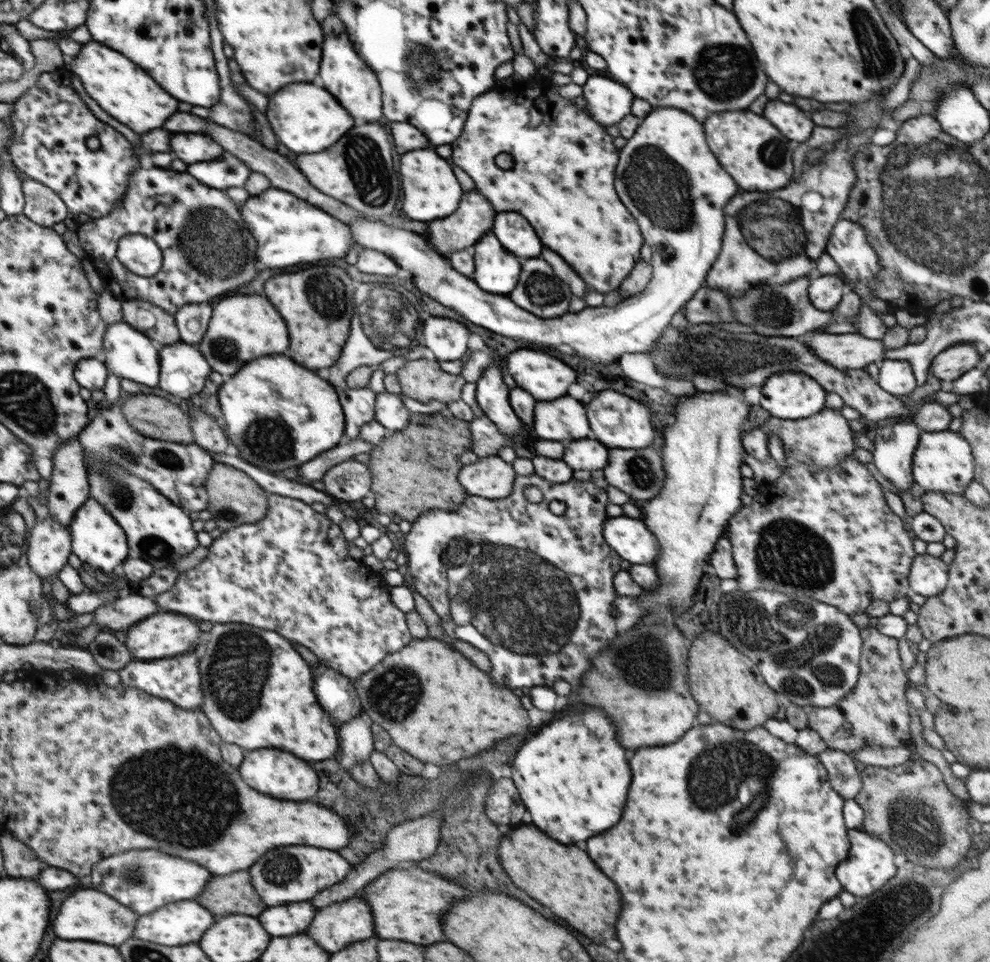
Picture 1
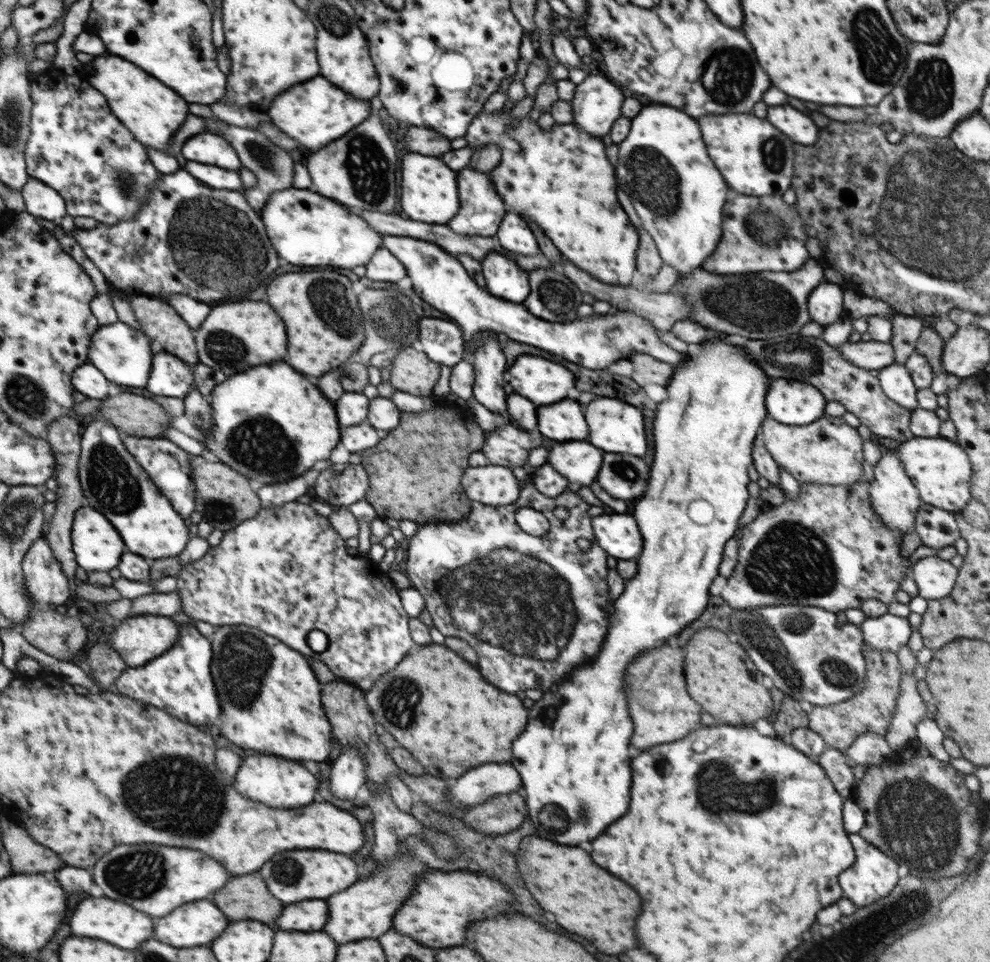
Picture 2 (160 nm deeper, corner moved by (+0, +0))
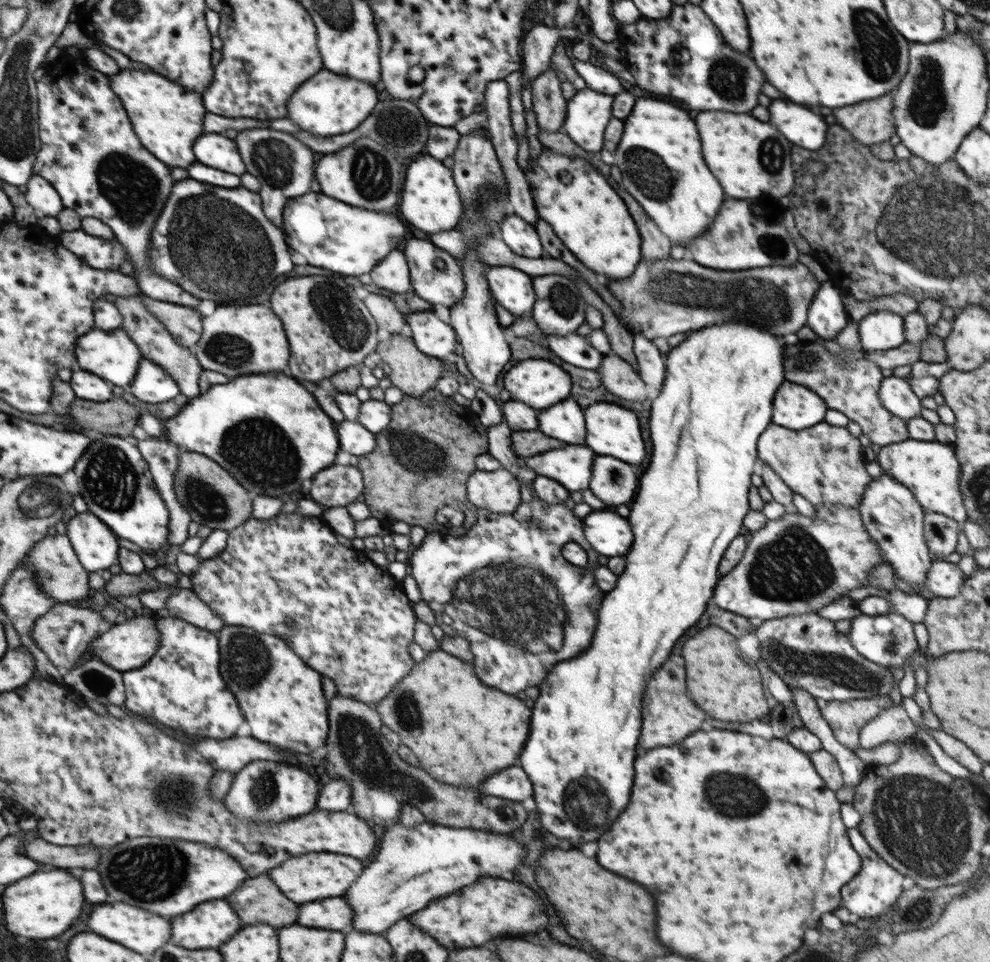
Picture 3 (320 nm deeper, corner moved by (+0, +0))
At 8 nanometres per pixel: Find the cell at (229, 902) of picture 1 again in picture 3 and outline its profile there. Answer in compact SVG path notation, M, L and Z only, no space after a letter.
M268 876L246 880L228 900L246 924L262 922L280 928L298 920L298 904L278 892L278 886Z

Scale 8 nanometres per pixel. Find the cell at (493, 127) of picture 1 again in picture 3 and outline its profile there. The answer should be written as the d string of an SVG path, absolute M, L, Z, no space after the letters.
M543 145L542 152L536 162L529 160L530 167L524 170L529 182L531 194L535 202L538 214L546 221L556 236L566 244L572 254L584 262L590 270L593 270L603 280L622 280L632 276L637 264L642 260L640 250L641 234L636 228L636 222L632 220L624 200L616 194L616 190L608 184L608 180L596 171L589 161L554 153Z

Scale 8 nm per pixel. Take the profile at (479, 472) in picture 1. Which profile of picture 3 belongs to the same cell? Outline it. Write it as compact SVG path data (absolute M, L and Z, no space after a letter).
M502 467L494 472L473 472L467 488L469 501L475 507L496 514L512 514L521 503L519 481L513 472Z

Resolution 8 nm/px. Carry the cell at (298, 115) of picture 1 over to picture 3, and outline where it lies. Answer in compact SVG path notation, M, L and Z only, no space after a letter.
M320 70L316 76L306 80L290 98L288 119L294 120L302 130L314 132L318 136L336 136L358 128L358 124L366 120L378 101L375 85Z

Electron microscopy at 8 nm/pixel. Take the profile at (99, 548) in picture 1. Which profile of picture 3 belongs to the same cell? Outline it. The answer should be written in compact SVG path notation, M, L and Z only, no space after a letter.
M90 512L77 513L67 522L67 537L78 561L88 572L106 571L118 564L118 540L112 530Z

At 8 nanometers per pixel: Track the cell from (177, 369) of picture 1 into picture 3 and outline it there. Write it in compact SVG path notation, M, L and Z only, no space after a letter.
M147 359L142 361L134 382L129 385L130 394L150 404L172 400L181 393L176 381L168 372Z

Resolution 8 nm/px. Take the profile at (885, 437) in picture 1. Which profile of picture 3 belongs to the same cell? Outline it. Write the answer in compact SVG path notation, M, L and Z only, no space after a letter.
M882 474L868 483L858 507L870 538L879 544L883 557L892 566L895 576L907 580L918 595L932 599L933 594L925 587L925 576L933 562L923 533L923 516L926 510L912 491L897 480Z

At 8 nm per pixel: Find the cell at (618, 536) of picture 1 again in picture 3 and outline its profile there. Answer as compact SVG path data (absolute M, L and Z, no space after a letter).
M592 509L583 518L583 531L590 546L602 556L624 557L633 542L626 518L605 509Z

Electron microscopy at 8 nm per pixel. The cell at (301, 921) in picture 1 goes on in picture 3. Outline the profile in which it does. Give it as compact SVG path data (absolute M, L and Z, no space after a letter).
M344 898L316 900L300 906L298 924L324 930L344 930L352 926L352 916L354 916L352 912L354 909L346 904Z

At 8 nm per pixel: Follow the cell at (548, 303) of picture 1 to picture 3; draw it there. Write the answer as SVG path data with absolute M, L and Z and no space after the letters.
M557 274L533 277L533 290L536 299L530 316L546 334L566 336L585 322L587 302L568 277Z

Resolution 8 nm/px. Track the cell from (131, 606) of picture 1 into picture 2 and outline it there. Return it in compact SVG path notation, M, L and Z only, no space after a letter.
M176 591L171 593L150 593L133 599L132 615L158 615L185 619L183 604Z

